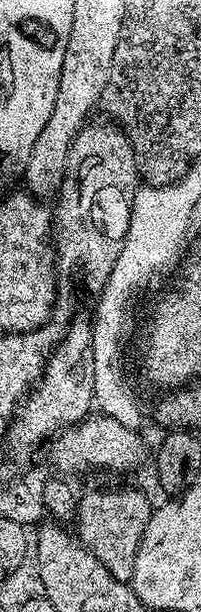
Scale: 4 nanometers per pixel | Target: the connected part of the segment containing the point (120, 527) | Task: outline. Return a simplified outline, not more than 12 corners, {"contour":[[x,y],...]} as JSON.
{"contour":[[130,487],[78,500],[77,538],[128,581],[152,503]]}

